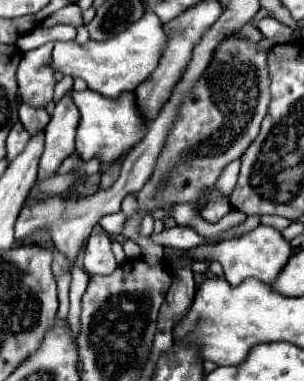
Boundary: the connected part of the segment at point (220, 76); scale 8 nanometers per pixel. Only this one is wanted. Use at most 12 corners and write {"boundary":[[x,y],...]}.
{"boundary":[[234,36],[186,96],[124,236],[142,212],[198,202],[258,136],[266,54]]}

